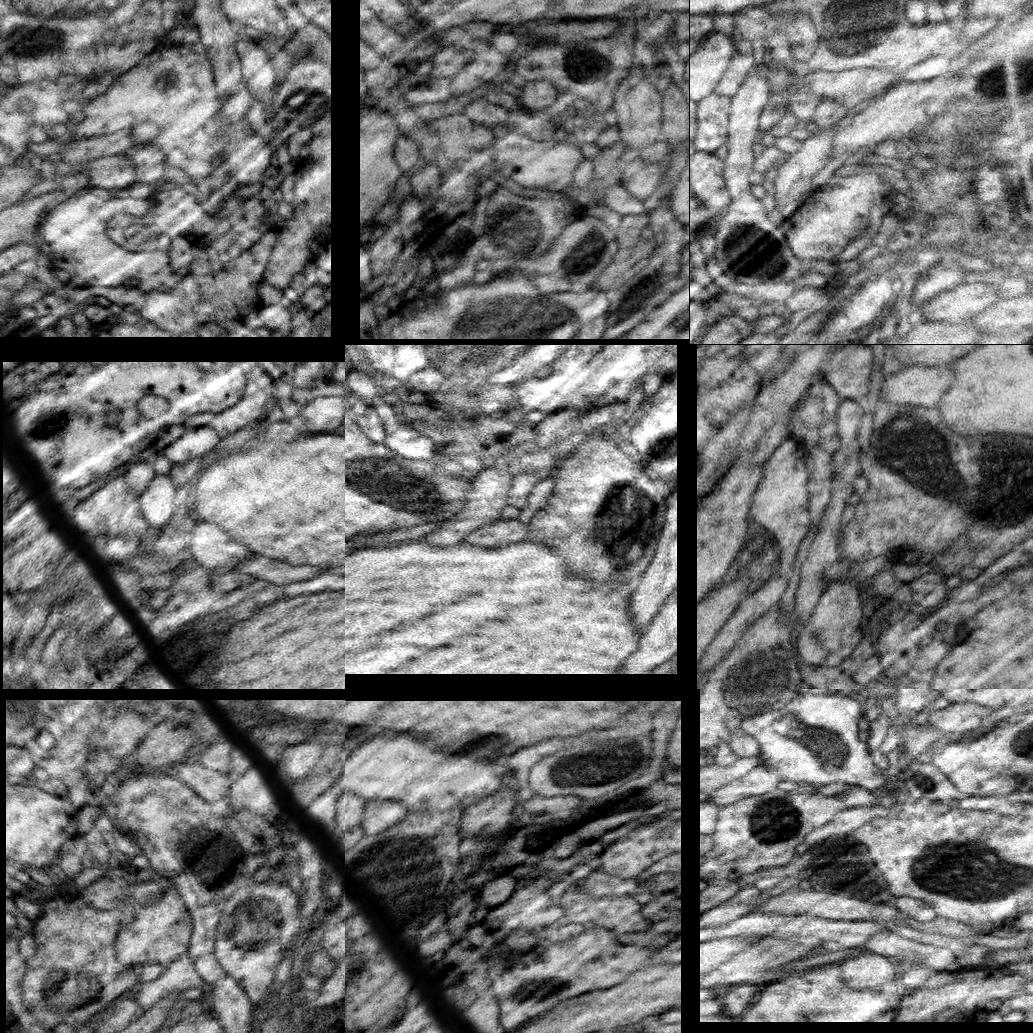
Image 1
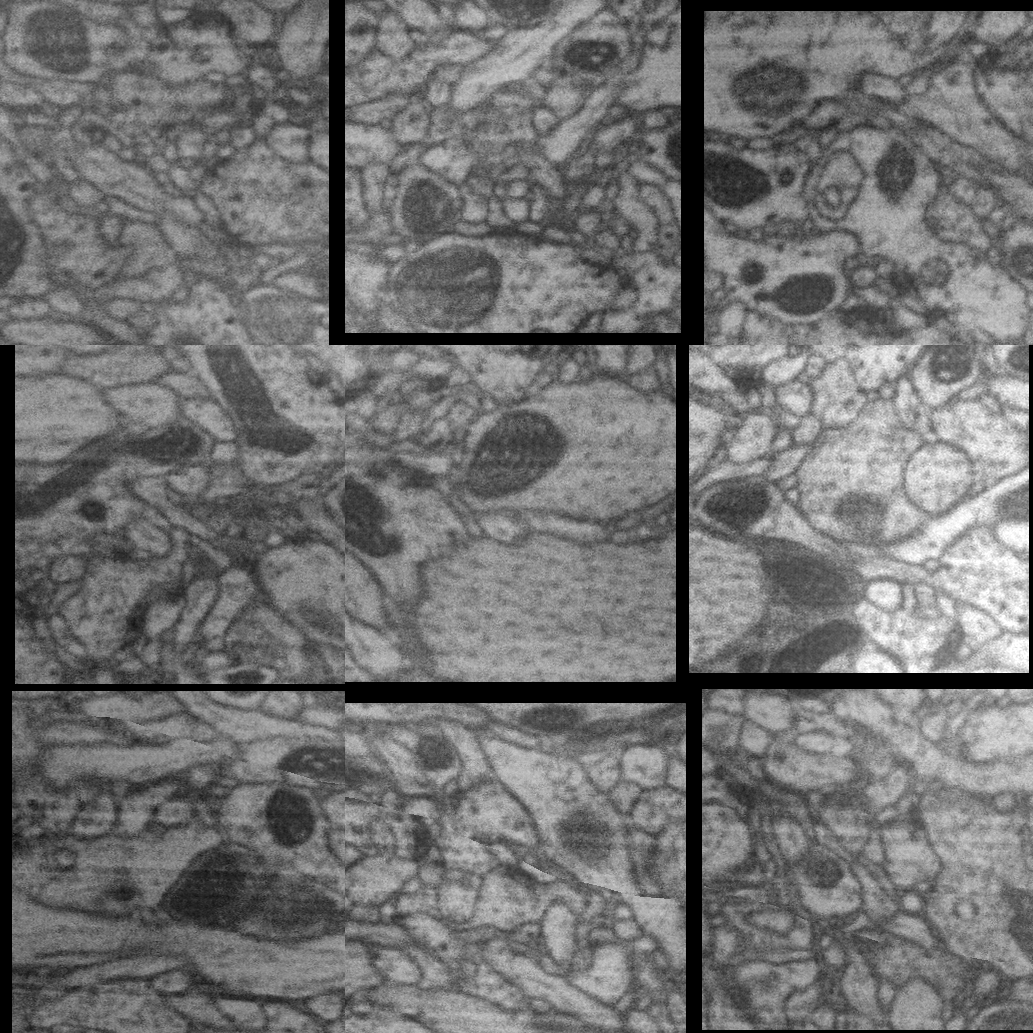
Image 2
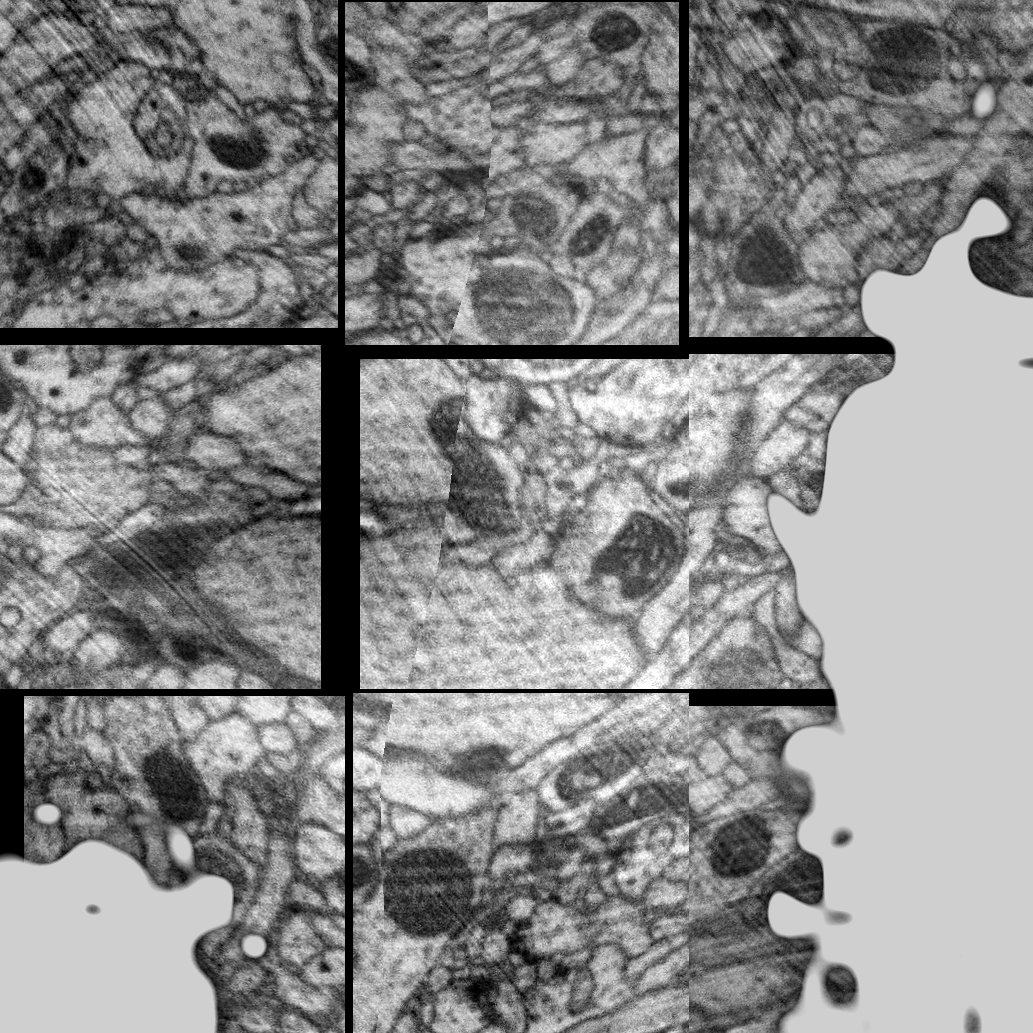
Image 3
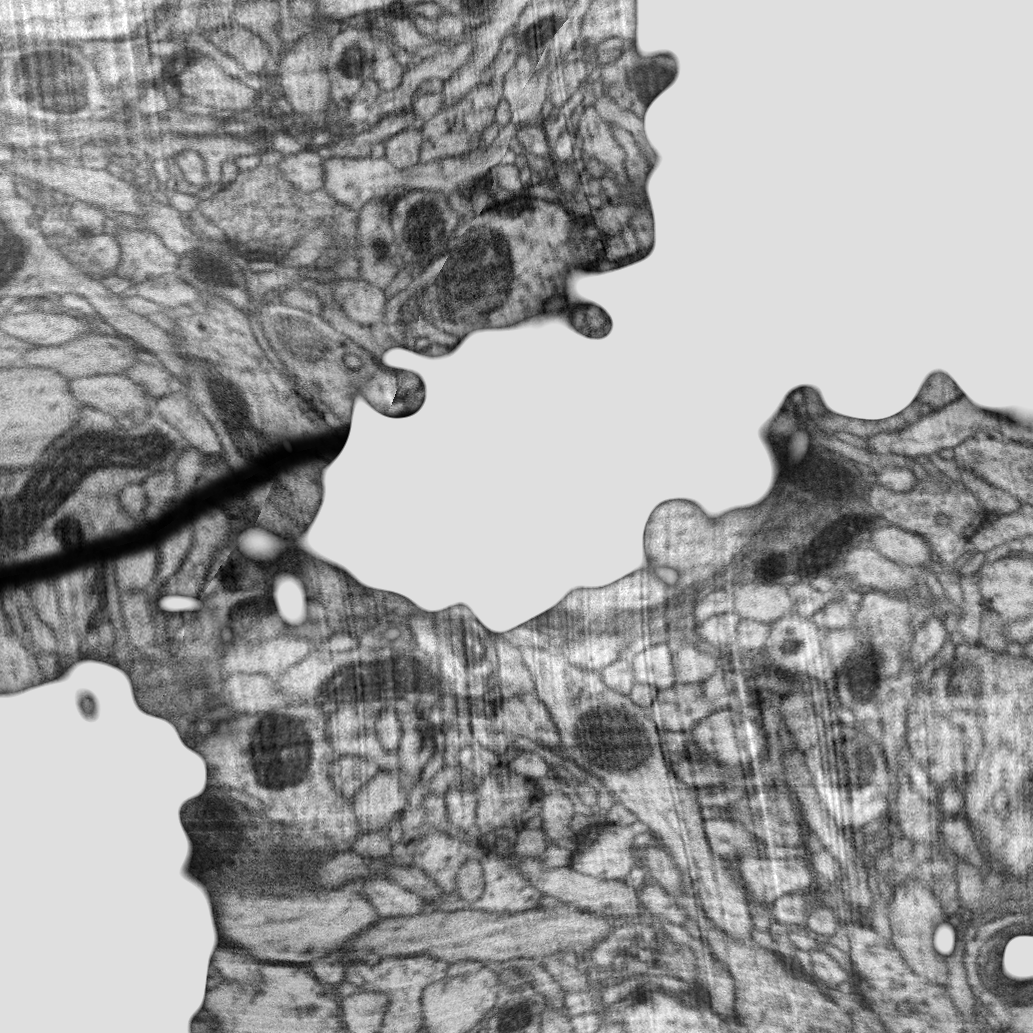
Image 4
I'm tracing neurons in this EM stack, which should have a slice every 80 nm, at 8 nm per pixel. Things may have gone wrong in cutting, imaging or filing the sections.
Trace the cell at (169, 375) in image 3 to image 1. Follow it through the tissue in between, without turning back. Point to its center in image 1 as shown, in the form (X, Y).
(194, 443)

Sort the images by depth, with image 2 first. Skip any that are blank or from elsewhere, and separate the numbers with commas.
2, 4, 3, 1

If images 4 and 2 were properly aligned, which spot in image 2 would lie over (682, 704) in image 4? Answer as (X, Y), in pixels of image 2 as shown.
(663, 808)

